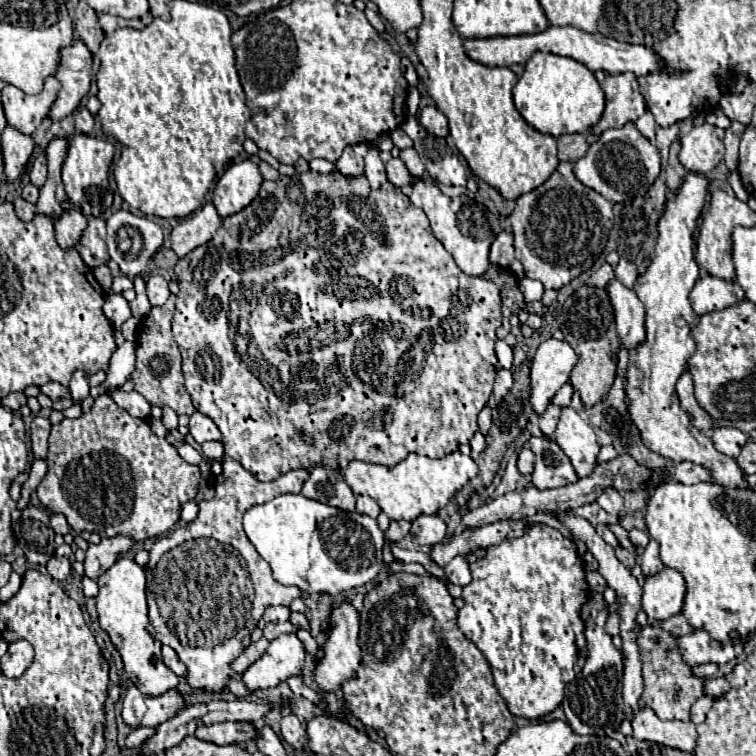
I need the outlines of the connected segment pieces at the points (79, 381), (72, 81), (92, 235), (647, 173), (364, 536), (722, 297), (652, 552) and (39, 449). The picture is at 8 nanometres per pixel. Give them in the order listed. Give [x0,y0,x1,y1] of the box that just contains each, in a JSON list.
[[68,371,90,403],[50,41,92,121],[76,219,110,269],[574,123,660,203],[244,495,396,597],[690,275,744,315],[642,539,664,575],[30,417,50,459]]

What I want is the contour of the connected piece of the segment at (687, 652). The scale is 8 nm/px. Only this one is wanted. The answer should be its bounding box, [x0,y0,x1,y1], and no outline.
[676,631,744,667]

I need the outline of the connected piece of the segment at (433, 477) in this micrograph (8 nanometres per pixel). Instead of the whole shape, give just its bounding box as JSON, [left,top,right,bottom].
[344,451,478,521]

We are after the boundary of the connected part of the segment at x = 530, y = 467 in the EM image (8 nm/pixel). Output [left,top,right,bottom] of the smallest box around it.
[518,447,534,475]

